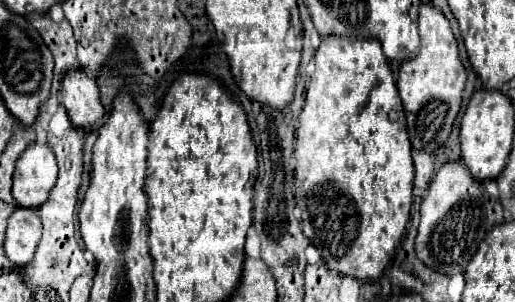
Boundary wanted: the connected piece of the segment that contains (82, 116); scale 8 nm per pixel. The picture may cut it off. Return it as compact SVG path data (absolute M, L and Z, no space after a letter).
M83 70L69 72L63 78L59 100L65 106L69 120L75 128L89 130L105 116L105 110L99 100L97 82L89 78Z

